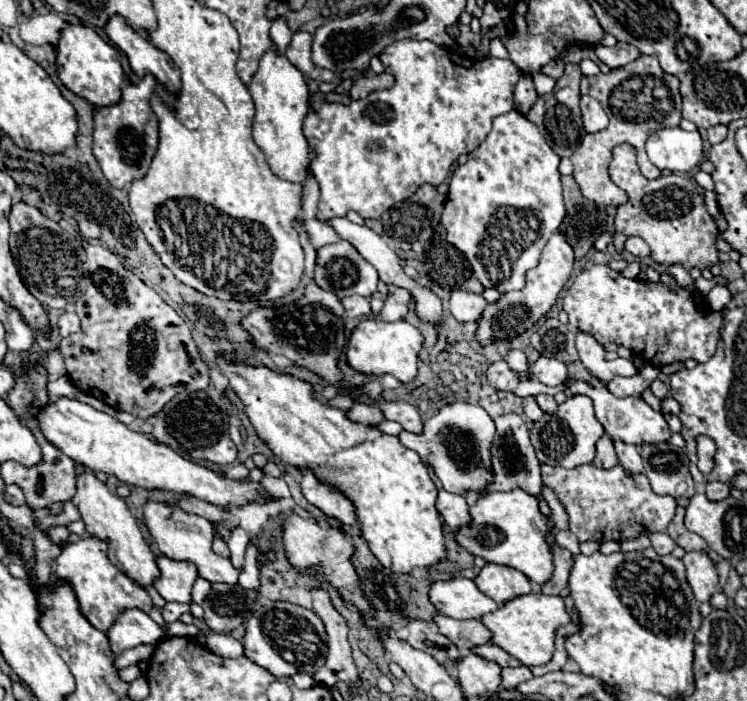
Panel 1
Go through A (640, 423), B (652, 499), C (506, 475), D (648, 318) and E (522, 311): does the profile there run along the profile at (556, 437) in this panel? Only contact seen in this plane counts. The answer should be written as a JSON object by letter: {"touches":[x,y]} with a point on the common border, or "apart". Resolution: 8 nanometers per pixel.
{"A":{"touches":[593,408]},"B":{"touches":[564,467]},"C":{"touches":[532,447]},"D":"apart","E":"apart"}

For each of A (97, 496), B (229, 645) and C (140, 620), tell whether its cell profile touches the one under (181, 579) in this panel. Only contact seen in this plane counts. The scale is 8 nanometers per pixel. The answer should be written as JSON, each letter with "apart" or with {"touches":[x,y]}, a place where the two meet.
{"A":{"touches":[158,570]},"B":"apart","C":"apart"}

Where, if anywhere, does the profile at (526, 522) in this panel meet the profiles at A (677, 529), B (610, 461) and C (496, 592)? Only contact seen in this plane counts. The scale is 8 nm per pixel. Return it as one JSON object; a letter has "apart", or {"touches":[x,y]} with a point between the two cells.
{"A":"apart","B":"apart","C":{"touches":[512,568]}}

